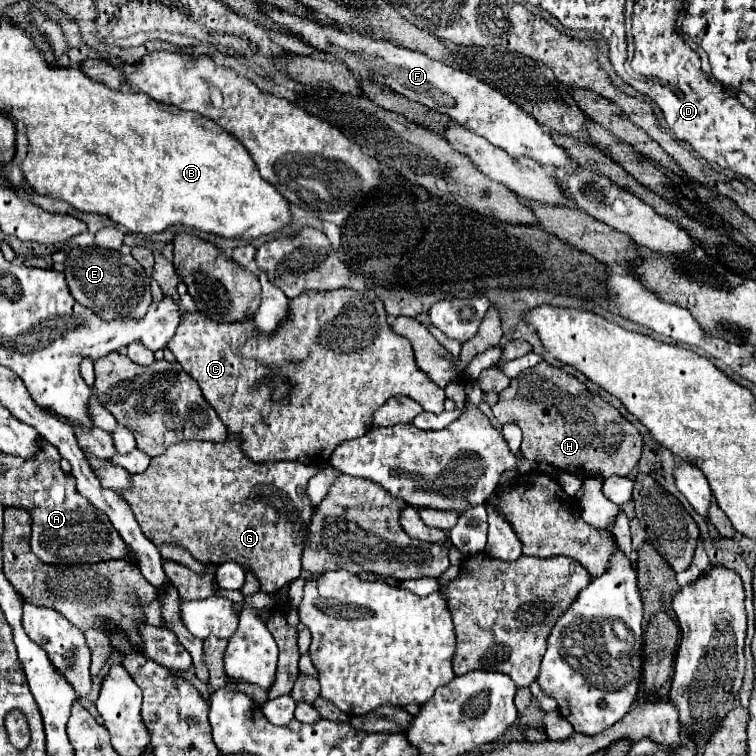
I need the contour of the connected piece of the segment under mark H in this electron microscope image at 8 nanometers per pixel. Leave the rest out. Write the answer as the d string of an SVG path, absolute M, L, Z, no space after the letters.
M540 362L526 372L512 378L510 386L498 394L498 402L492 406L492 414L498 424L518 424L522 430L522 446L520 452L530 462L546 462L560 472L570 474L584 474L586 464L586 478L592 476L628 476L640 460L642 454L642 438L634 424L618 414L614 406L604 402L598 396L592 396L584 384L578 382L572 374L550 366L548 362Z

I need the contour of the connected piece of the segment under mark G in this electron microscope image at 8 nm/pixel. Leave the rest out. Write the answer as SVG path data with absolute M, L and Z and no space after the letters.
M232 436L222 444L200 440L178 442L164 454L152 458L144 472L134 474L132 482L136 482L136 490L124 500L130 504L144 536L154 542L154 546L180 546L202 564L220 566L224 562L236 562L244 572L252 572L258 578L260 592L276 594L300 576L304 538L314 514L306 484L316 472L318 466L302 462L254 464L240 452L240 442Z

